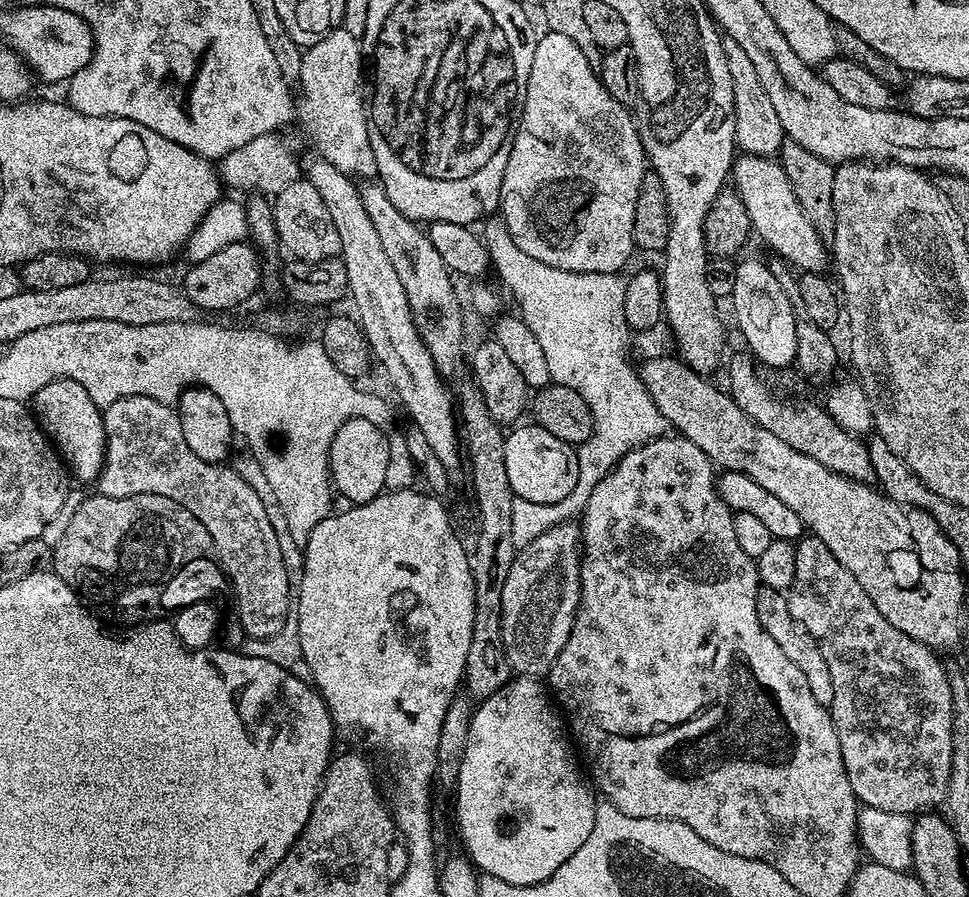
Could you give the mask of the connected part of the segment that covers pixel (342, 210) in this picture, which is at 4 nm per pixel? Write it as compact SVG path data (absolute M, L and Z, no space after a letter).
M323 158L315 159L308 164L306 179L312 183L314 190L318 190L318 194L322 194L322 203L326 205L338 230L339 259L346 266L350 301L356 307L355 319L364 331L364 337L368 339L368 347L372 350L375 363L384 367L401 406L412 419L411 423L422 430L424 437L430 441L442 466L456 470L462 464L462 436L458 431L453 393L444 385L447 383L434 366L430 350L426 350L414 326L410 304L406 302L406 292L402 290L402 282L398 282L394 266L390 266L390 258L386 258L386 250L382 250L382 241L374 231L370 214L366 214L366 206L362 206L357 181L344 172L339 172Z

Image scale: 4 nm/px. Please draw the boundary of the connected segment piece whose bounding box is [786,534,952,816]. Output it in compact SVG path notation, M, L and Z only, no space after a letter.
M805 534L795 541L794 582L786 593L790 614L796 619L797 625L816 640L816 645L822 650L822 658L826 658L826 667L830 670L830 679L834 681L834 702L830 706L834 730L838 734L838 746L842 746L842 762L846 766L846 778L850 778L850 790L854 790L857 801L865 808L886 810L894 814L924 814L945 803L948 799L950 774L952 773L952 687L948 681L948 671L945 665L940 665L941 657L933 649L927 648L922 642L910 638L910 634L902 634L902 630L894 630L886 618L882 618L878 606L870 602L870 594L862 590L862 585L834 554L830 554L830 546L822 542L822 538Z

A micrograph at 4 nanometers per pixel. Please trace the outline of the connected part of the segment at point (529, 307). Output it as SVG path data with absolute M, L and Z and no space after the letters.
M493 214L483 224L482 239L491 267L494 272L496 268L501 282L520 303L518 315L530 326L534 338L538 338L552 383L570 386L582 394L592 411L590 438L576 448L578 482L574 490L562 502L554 502L556 508L532 508L529 502L516 504L516 512L510 510L510 538L516 536L514 546L519 550L530 546L546 530L579 517L594 486L606 478L612 467L639 444L665 435L670 425L662 418L654 398L650 398L637 365L628 361L630 329L624 317L625 281L616 274L571 272L546 266L546 262L538 262L538 258L530 258L530 254L518 250L503 216Z

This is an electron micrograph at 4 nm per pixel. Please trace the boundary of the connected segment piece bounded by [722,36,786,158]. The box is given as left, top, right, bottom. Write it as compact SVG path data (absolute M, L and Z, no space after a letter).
M724 36L722 42L723 54L726 56L726 64L734 89L737 149L745 155L773 157L779 153L781 145L786 140L778 114L775 113L774 106L767 97L766 90L763 89L762 82L758 79L758 74L755 73L754 64L747 57L742 46L729 36Z

